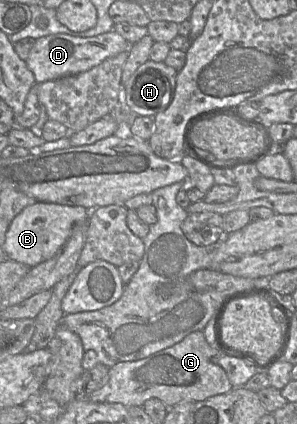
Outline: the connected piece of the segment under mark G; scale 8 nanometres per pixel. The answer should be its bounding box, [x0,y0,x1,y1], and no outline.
[87,331,233,408]

